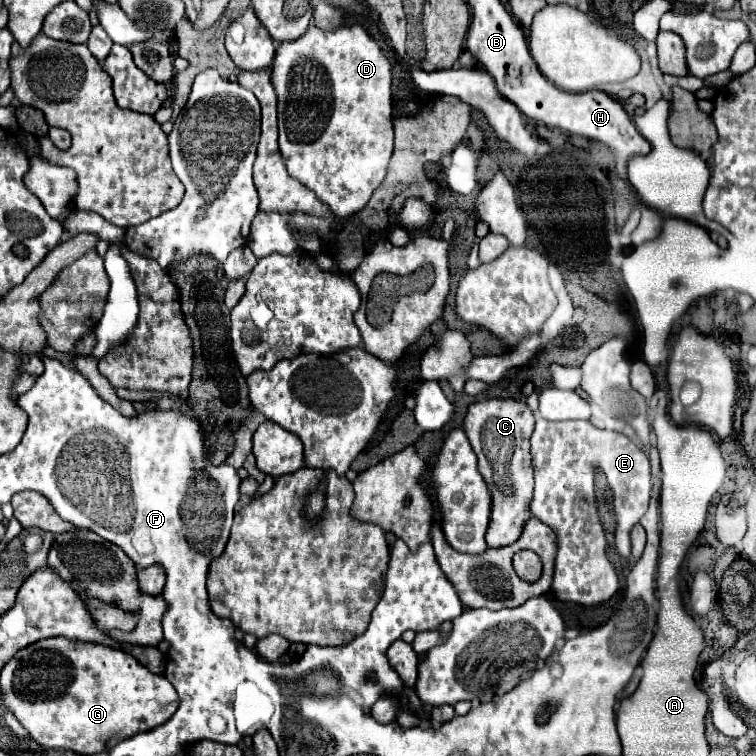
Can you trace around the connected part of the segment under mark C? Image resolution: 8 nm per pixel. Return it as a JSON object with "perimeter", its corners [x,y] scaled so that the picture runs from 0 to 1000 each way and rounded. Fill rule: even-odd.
{"perimeter":[[[646,528],[627,533],[614,554],[614,570],[632,604],[632,620],[648,647],[651,676],[643,702],[643,718],[651,726],[669,724],[693,702],[701,687],[701,663],[706,647],[706,623],[701,602],[701,575],[706,567],[706,549],[690,530],[680,528]]]}

